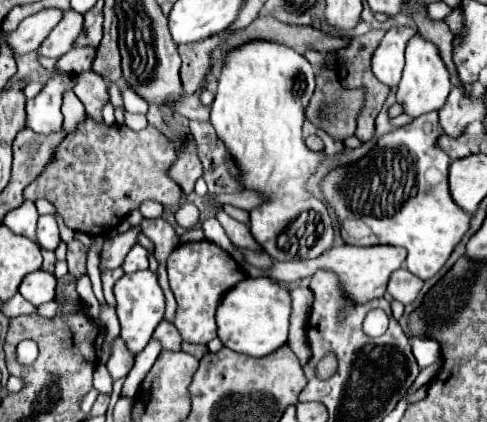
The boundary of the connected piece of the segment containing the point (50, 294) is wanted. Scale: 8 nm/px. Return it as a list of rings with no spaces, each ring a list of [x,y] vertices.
[[[44,270],[32,272],[22,280],[22,296],[32,302],[34,306],[40,306],[44,302],[50,302],[56,298],[56,278],[54,274],[48,274]]]

